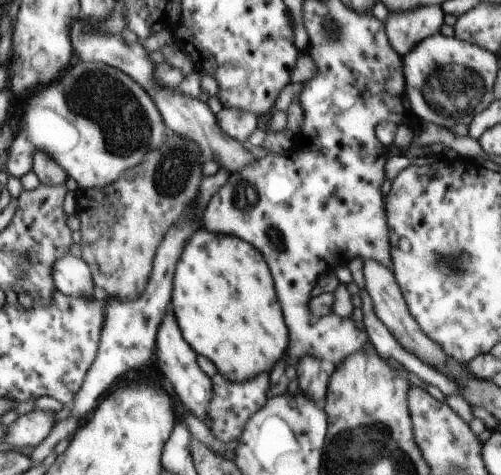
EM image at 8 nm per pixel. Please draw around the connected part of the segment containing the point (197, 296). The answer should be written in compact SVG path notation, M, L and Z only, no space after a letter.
M199 230L177 264L170 310L176 316L186 341L197 355L209 358L223 378L234 383L271 372L287 346L289 330L275 294L268 264L251 244Z

